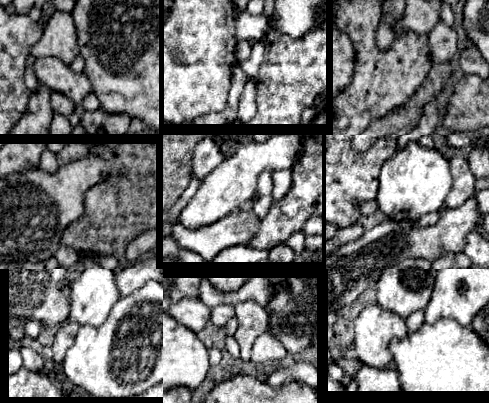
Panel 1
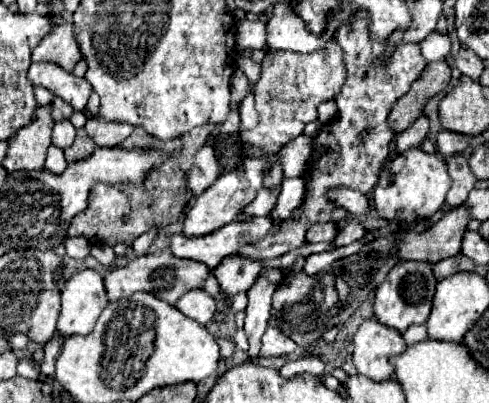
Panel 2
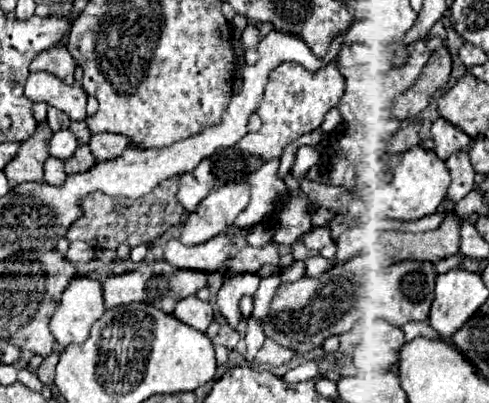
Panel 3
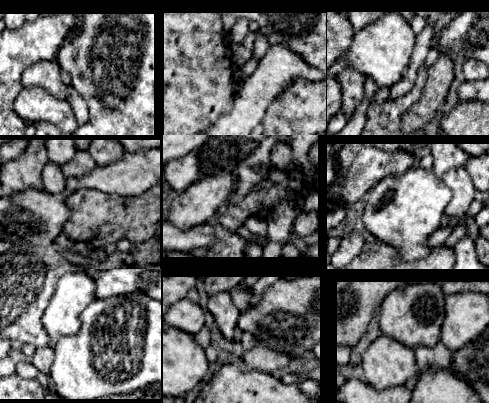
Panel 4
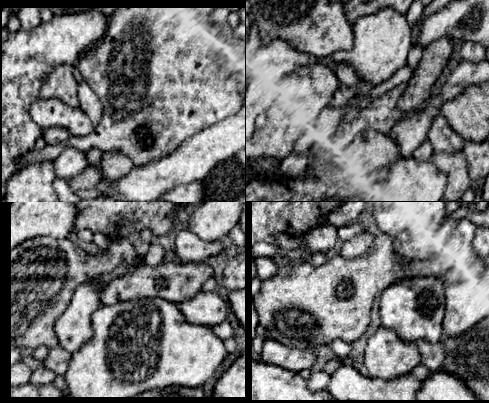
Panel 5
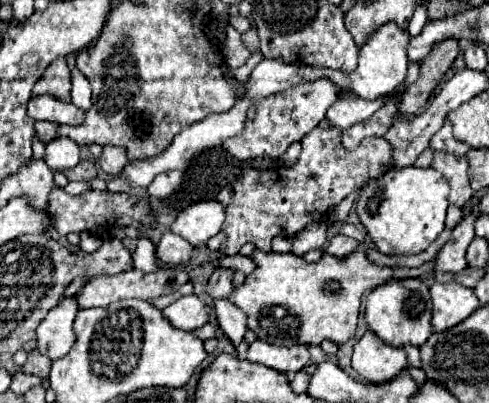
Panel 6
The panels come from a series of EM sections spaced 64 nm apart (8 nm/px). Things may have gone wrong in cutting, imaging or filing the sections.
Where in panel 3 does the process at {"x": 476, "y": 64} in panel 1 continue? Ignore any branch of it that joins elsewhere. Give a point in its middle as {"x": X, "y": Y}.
{"x": 472, "y": 56}

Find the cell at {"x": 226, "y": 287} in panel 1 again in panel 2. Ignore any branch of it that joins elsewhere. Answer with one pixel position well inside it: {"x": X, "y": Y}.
{"x": 236, "y": 273}

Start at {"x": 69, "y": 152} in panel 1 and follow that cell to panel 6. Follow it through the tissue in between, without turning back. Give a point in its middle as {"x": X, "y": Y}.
{"x": 85, "y": 171}

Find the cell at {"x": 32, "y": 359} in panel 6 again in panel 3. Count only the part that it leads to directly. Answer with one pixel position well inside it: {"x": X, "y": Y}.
{"x": 46, "y": 373}

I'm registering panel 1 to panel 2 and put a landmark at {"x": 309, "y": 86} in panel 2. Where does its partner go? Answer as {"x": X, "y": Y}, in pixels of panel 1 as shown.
{"x": 310, "y": 75}

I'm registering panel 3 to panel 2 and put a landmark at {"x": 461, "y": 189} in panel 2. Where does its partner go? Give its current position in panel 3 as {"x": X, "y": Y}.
{"x": 461, "y": 183}

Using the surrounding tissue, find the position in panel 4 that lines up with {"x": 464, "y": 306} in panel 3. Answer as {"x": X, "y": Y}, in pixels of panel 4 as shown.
{"x": 475, "y": 325}

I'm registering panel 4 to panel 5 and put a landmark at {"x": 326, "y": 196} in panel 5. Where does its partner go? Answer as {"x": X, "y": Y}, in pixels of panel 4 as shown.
{"x": 312, "y": 181}

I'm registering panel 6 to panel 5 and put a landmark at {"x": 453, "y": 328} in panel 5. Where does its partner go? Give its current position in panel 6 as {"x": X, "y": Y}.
{"x": 441, "y": 326}

